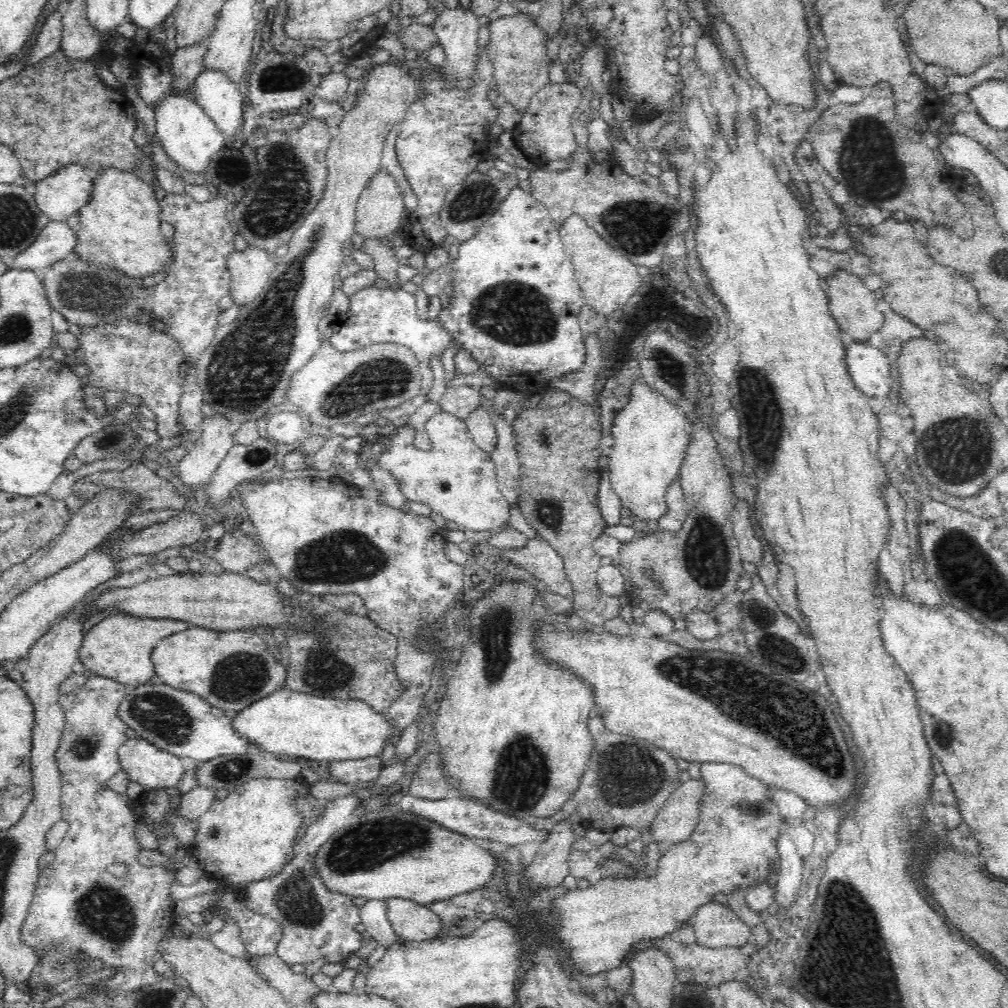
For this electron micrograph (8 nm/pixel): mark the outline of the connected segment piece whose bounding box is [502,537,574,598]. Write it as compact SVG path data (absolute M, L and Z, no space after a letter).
M529 538L521 547L506 549L502 554L502 562L518 564L530 572L538 582L542 582L548 593L572 597L574 589L563 570L561 558L541 538Z

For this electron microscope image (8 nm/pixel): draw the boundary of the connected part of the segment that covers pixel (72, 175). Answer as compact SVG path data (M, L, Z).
M77 164L60 168L53 176L32 185L38 208L51 221L66 223L87 203L94 177L94 172L88 173Z

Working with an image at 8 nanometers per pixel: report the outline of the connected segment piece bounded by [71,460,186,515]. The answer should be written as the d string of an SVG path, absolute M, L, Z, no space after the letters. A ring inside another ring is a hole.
M136 460L132 464L129 464L127 469L118 468L111 470L101 470L94 472L84 478L78 479L72 486L72 495L78 496L85 503L88 499L91 499L96 491L99 491L102 487L130 487L134 493L138 493L142 497L142 504L138 511L132 512L132 515L140 514L141 512L148 512L156 509L173 508L174 510L183 510L186 506L184 496L180 495L178 488L174 484L164 477L157 476L150 468L143 465L140 461Z

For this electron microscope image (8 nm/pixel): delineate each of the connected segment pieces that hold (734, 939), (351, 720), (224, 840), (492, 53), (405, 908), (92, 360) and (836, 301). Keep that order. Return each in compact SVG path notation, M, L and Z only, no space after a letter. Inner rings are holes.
M716 900L699 908L699 912L689 922L697 943L706 948L742 948L751 937L750 927L730 908Z
M286 686L238 711L232 723L238 733L260 745L265 752L317 761L380 757L386 744L397 744L401 738L396 722L362 699L314 696Z
M261 777L242 784L224 799L216 799L198 821L198 846L190 848L195 860L204 863L206 874L218 883L236 886L278 876L294 858L298 830L305 818L295 804L299 798L298 785L295 779Z
M525 13L515 16L500 17L491 21L490 37L485 46L494 68L494 83L502 102L511 104L516 110L524 112L530 107L533 96L542 90L549 79L549 58L546 55L545 31Z
M390 898L386 900L388 915L400 939L420 942L445 934L443 919L427 905L413 900Z
M122 319L115 324L84 328L77 338L80 349L74 354L80 365L88 366L91 386L140 396L144 402L142 408L156 420L160 438L185 436L179 424L179 411L189 366L187 356L167 332L157 332L152 326L134 325L132 320Z
M838 269L836 276L828 280L825 289L832 317L837 321L839 328L844 330L854 343L869 342L872 334L876 334L883 328L885 317L877 308L879 293L870 291L860 277L849 270Z

